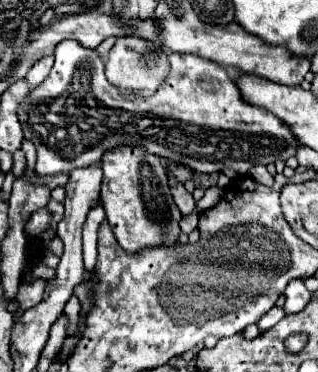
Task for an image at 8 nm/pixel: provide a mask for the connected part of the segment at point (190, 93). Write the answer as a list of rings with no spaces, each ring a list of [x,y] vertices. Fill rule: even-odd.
[[[65,40],[55,48],[55,66],[51,74],[35,88],[29,90],[29,96],[17,106],[17,116],[23,126],[23,134],[37,148],[37,174],[57,174],[71,172],[73,168],[99,164],[105,150],[129,144],[143,146],[149,152],[181,162],[199,174],[219,172],[221,166],[233,168],[237,174],[245,176],[247,170],[255,164],[267,166],[275,160],[287,160],[297,152],[297,140],[281,120],[263,108],[255,108],[243,102],[239,88],[227,76],[225,68],[205,60],[195,54],[169,54],[171,70],[165,84],[151,98],[135,98],[131,102],[125,98],[119,88],[115,88],[103,72],[103,60],[95,50],[83,48],[73,40]]]

